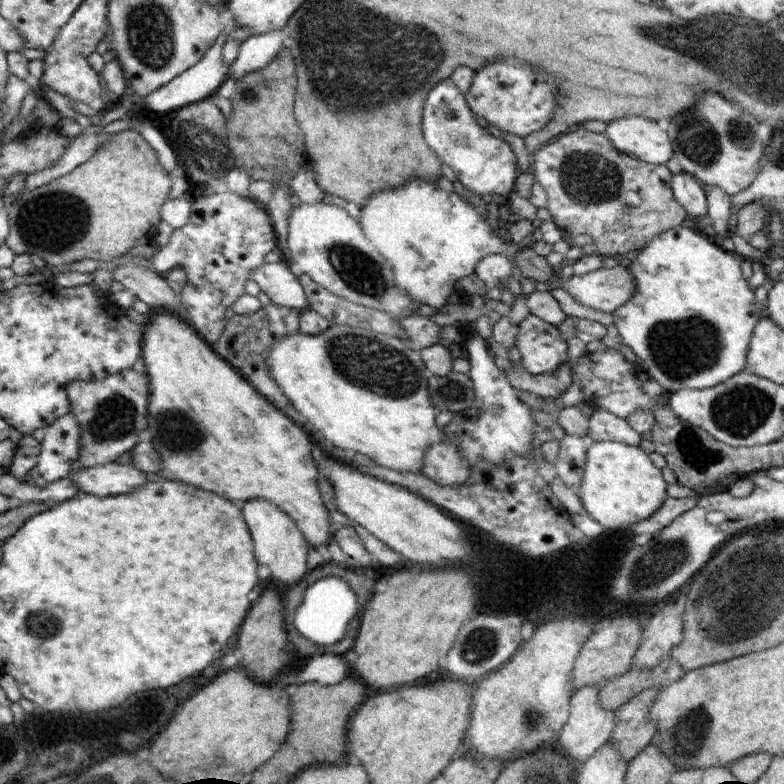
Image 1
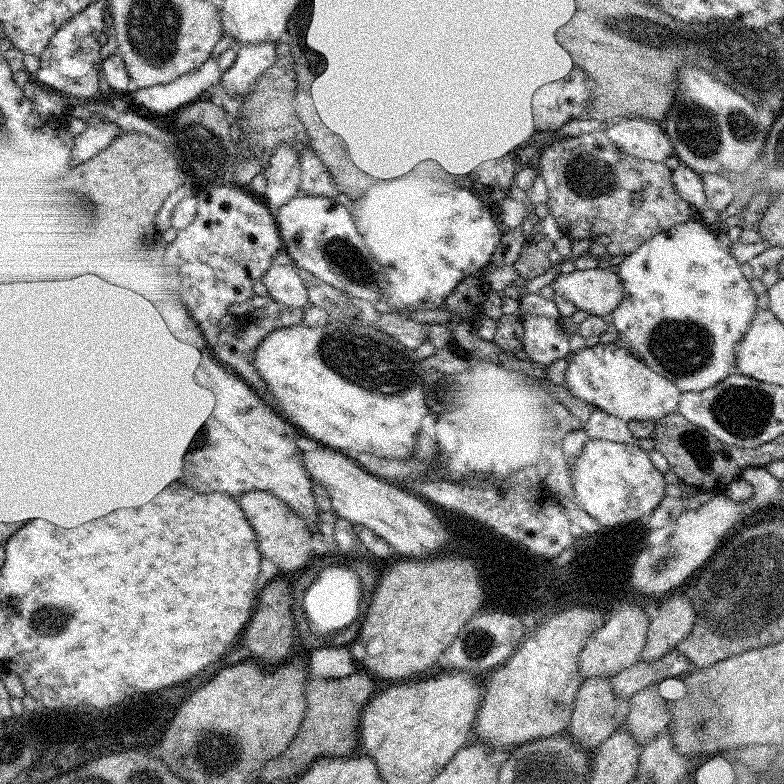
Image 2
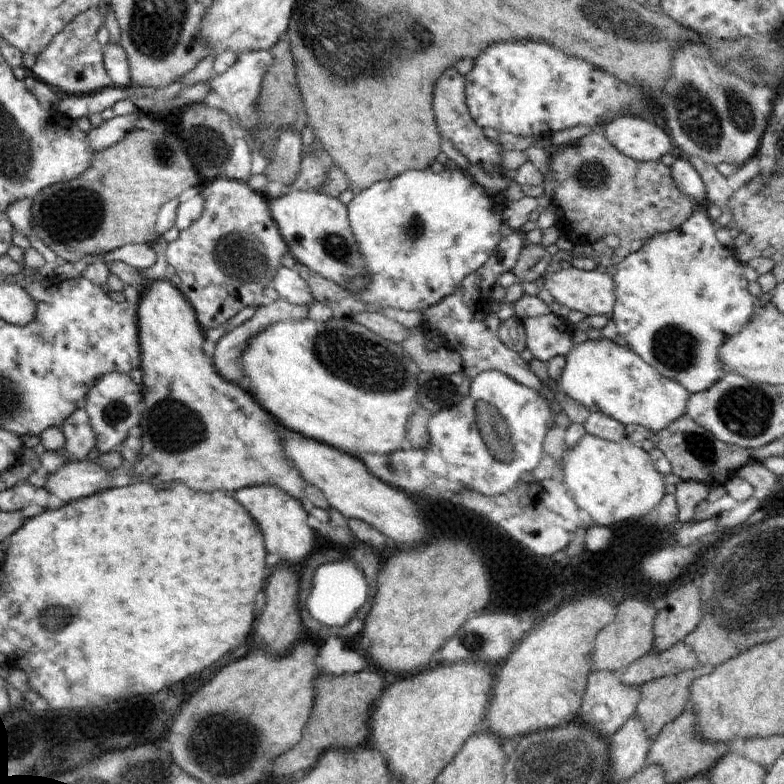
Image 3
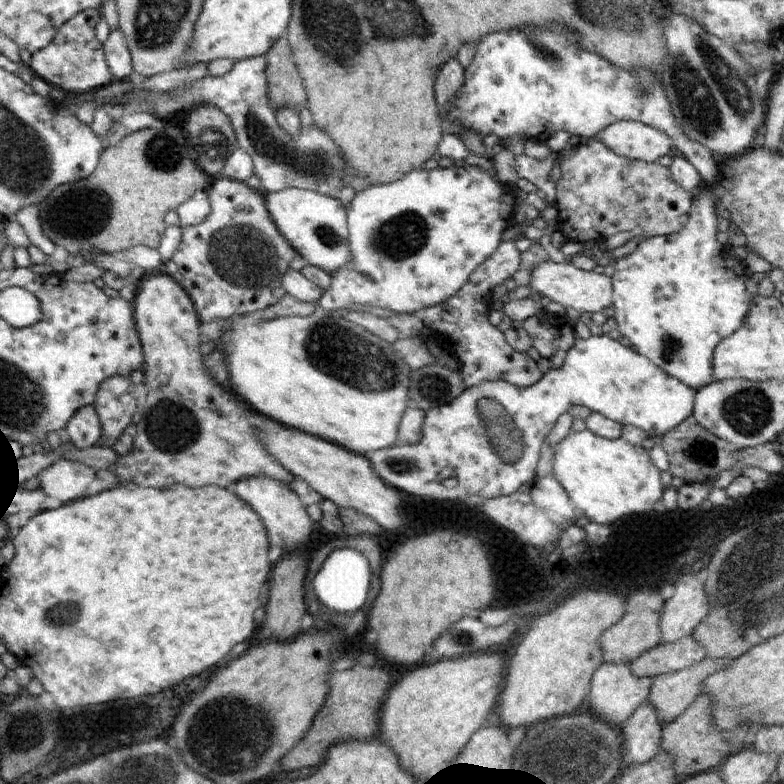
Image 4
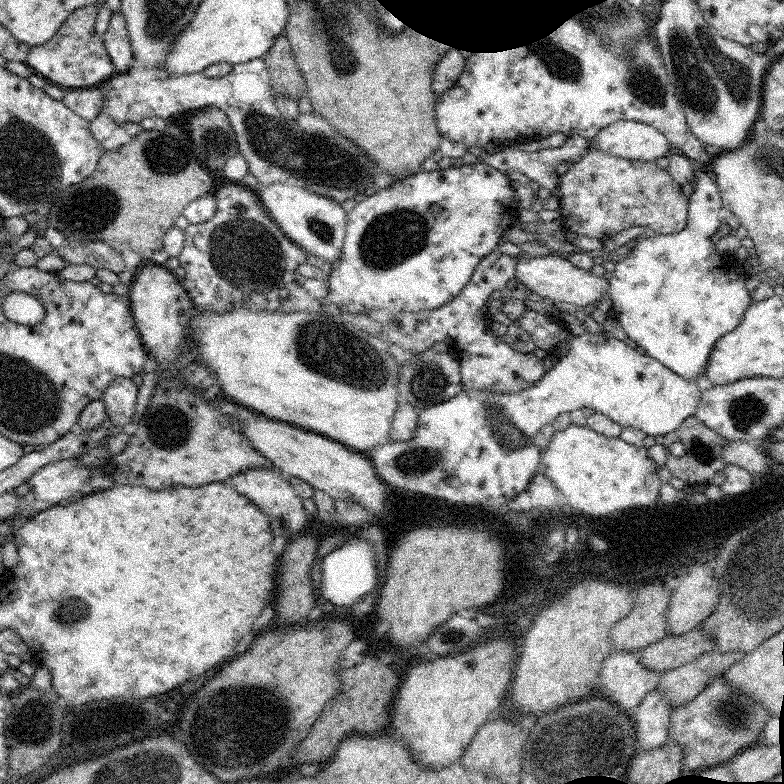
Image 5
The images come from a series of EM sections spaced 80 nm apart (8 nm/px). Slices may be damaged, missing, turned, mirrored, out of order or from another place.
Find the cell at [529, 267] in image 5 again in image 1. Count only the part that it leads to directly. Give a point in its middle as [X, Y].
[607, 290]

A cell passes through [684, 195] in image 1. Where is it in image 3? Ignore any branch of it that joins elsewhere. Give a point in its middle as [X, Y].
[688, 181]

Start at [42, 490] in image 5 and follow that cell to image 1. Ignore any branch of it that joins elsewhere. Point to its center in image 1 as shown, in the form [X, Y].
[109, 480]

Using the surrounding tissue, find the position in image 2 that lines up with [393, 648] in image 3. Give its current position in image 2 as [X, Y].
[393, 648]

